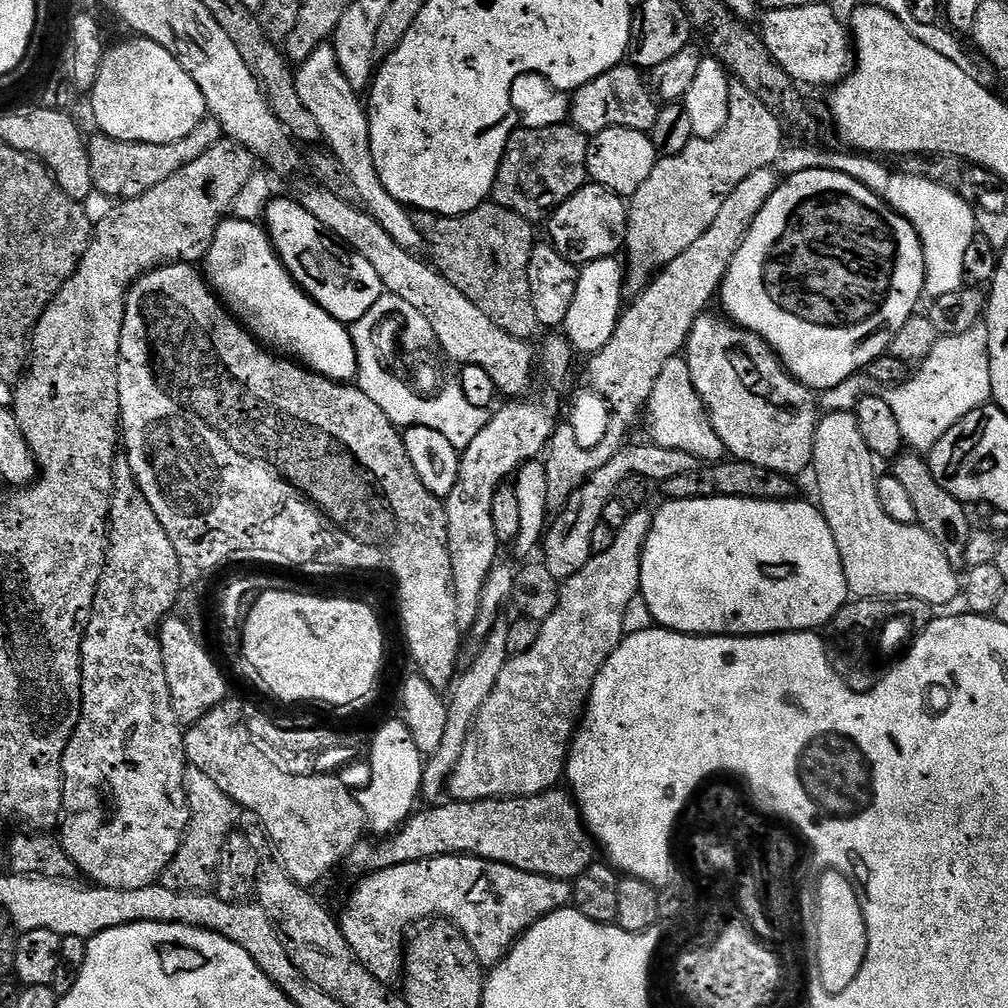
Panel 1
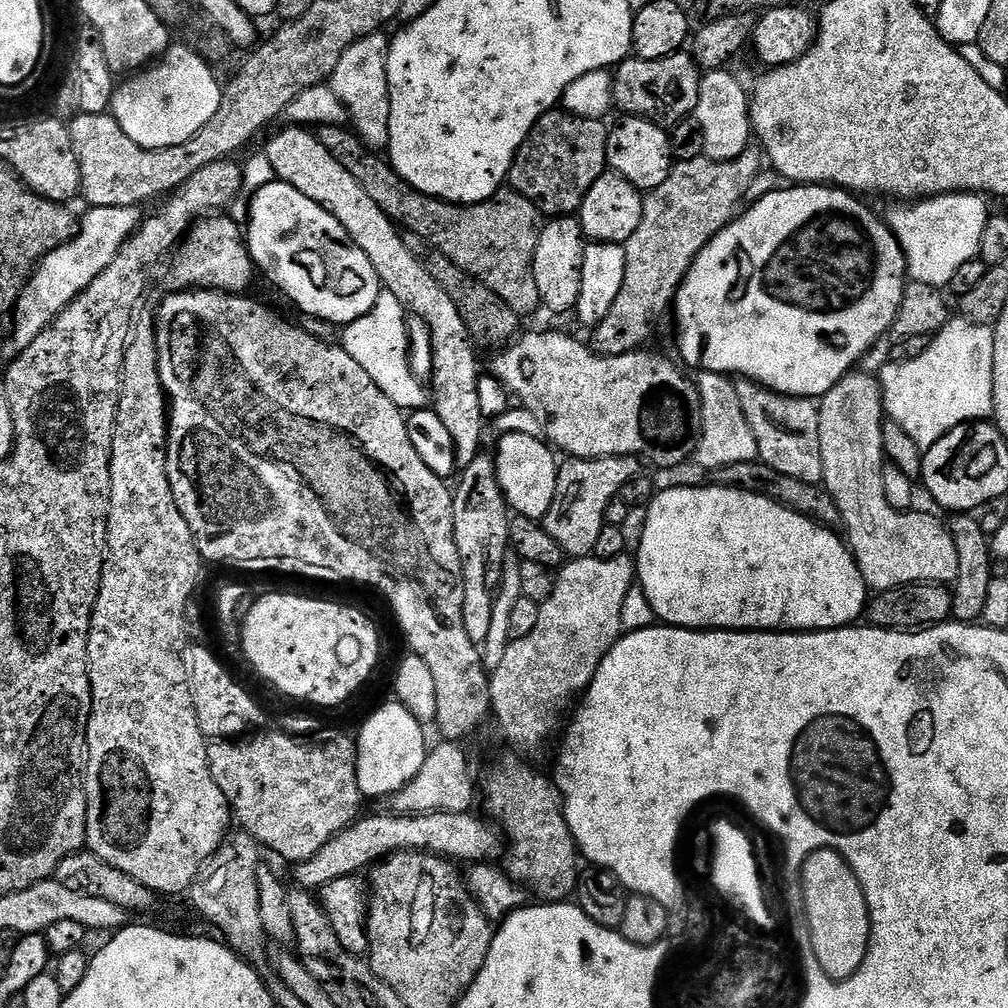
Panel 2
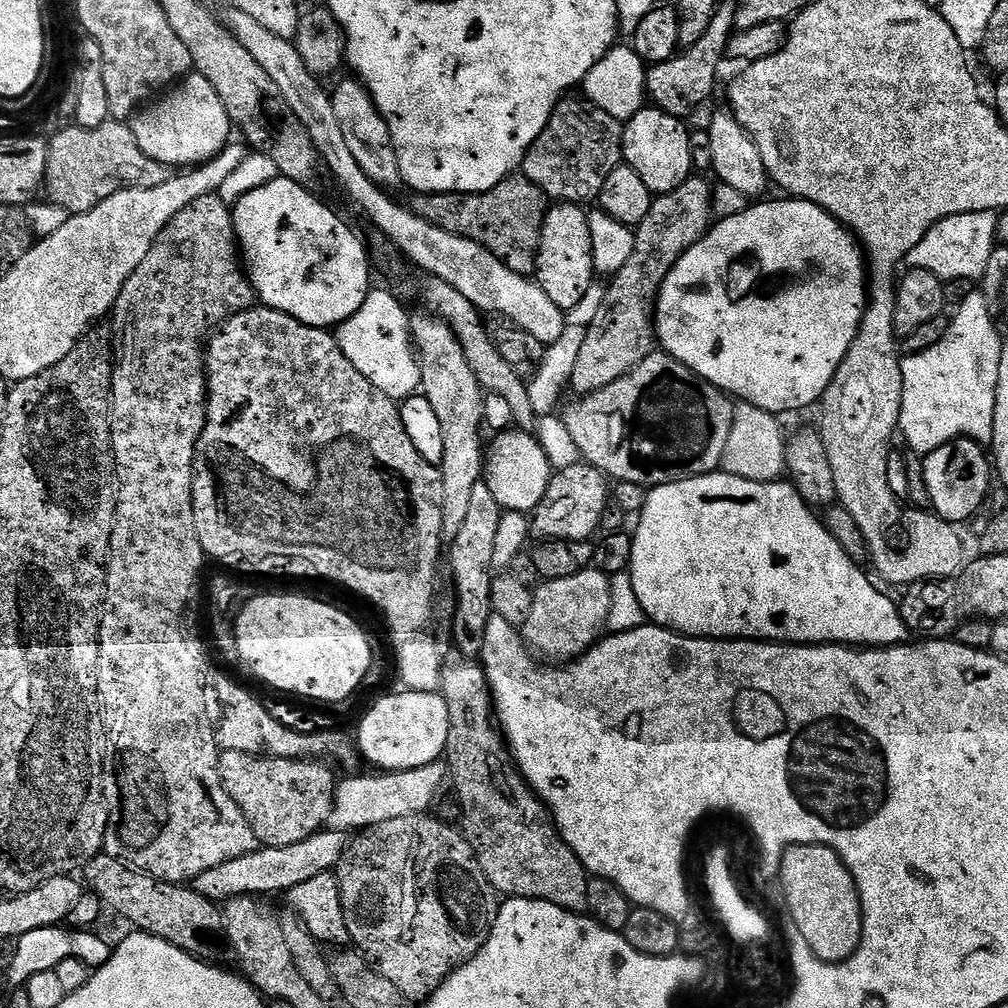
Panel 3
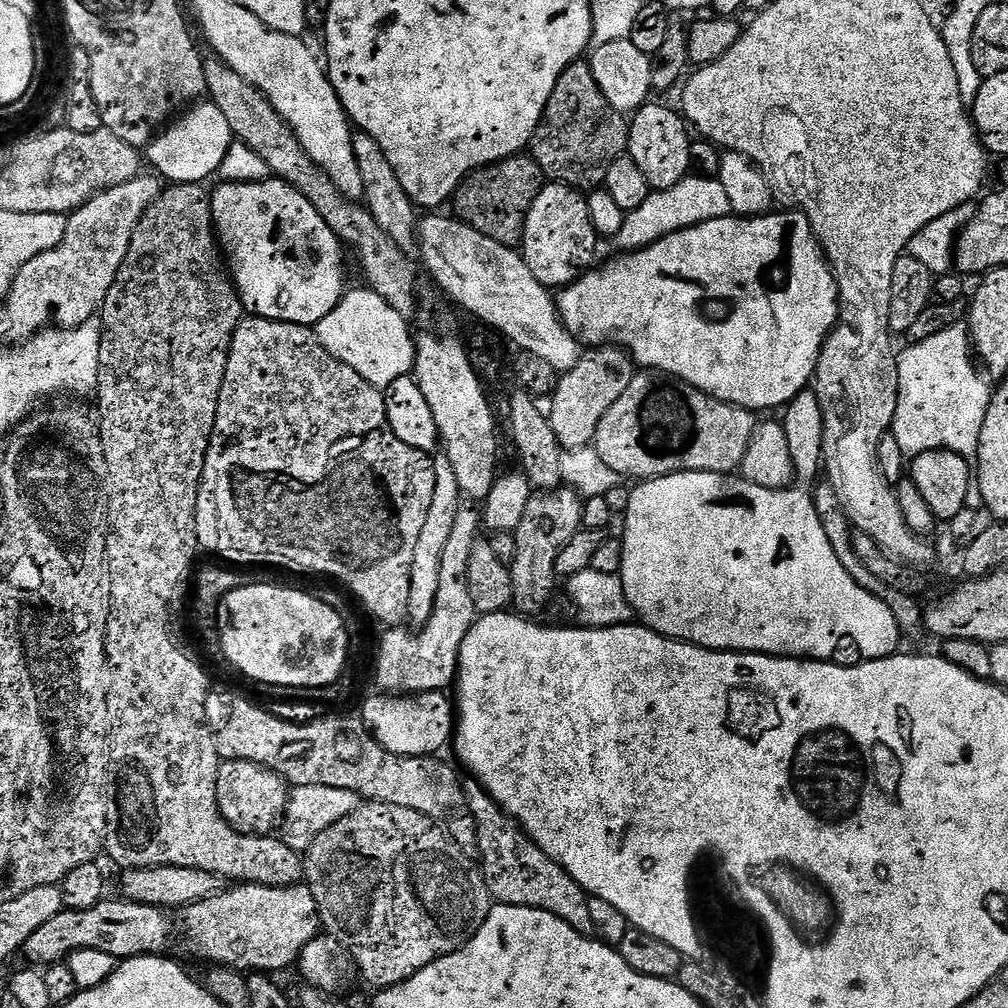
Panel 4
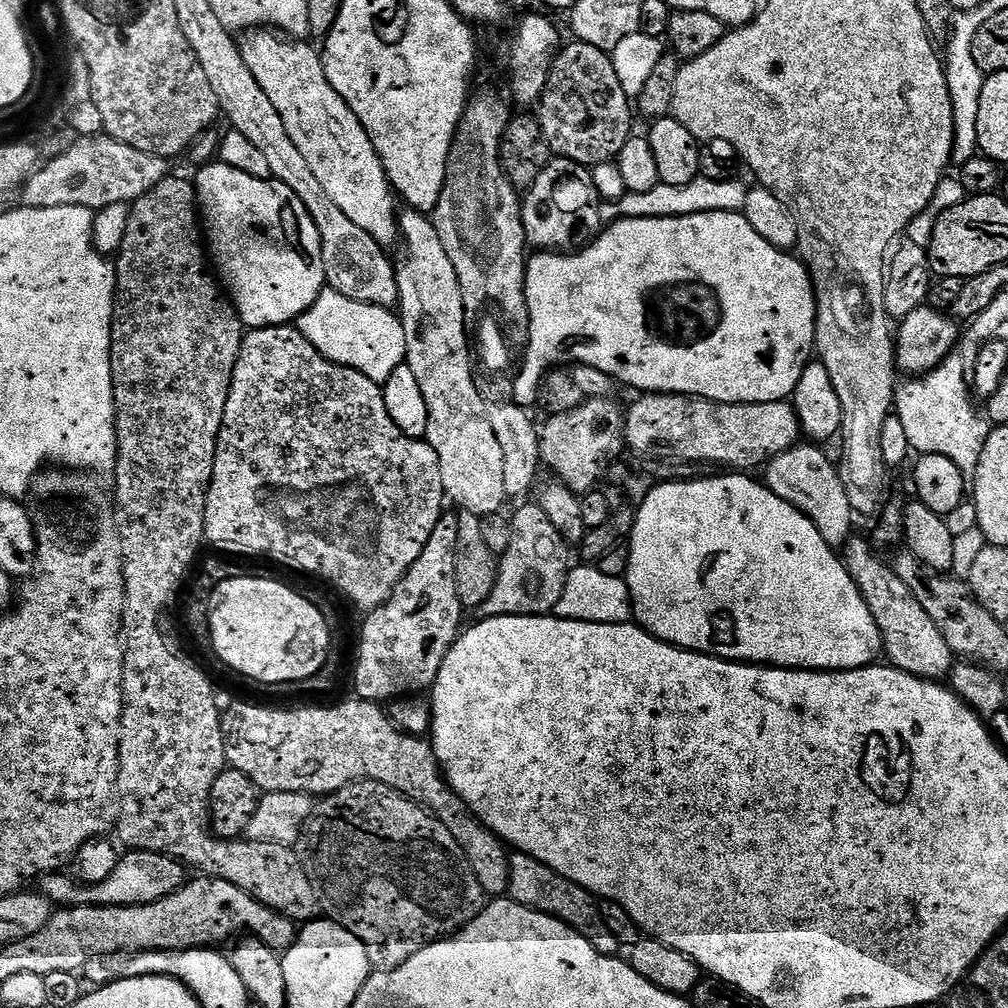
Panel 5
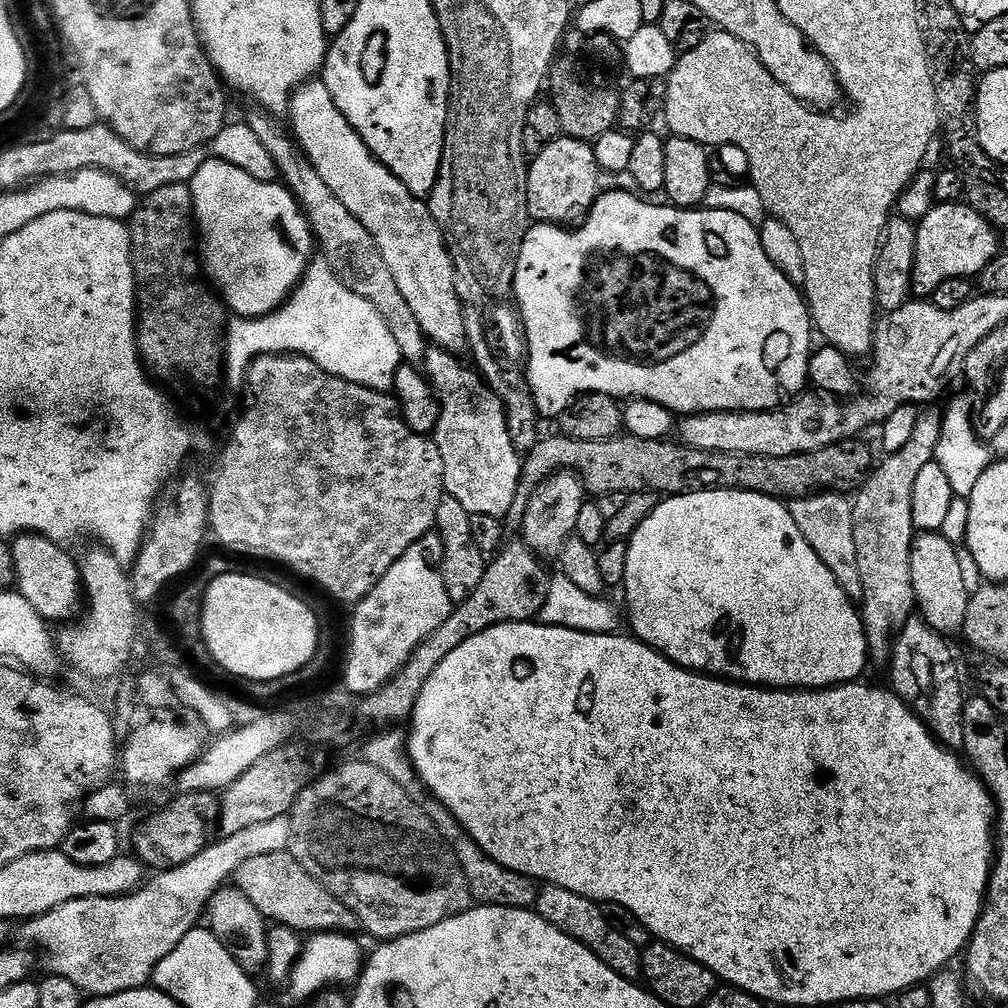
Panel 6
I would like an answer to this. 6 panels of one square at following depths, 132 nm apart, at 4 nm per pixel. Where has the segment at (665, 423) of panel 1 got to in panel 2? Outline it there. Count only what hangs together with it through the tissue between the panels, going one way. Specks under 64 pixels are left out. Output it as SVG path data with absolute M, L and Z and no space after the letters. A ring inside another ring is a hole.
M700 372L697 377L694 383L700 390L702 426L700 442L696 445L695 463L698 462L709 470L715 470L738 462L756 460L760 454L758 442L754 438L750 422L746 422L740 396L736 393L736 384L728 381L731 379L727 375L718 372Z

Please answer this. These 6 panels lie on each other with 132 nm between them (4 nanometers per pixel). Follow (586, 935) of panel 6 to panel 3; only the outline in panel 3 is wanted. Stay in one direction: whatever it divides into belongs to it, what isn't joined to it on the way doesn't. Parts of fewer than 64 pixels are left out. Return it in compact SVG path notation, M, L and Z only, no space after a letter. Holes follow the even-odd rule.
M459 659L453 664L452 661L445 663L444 671L440 673L439 693L444 696L450 714L450 730L444 756L450 773L450 784L456 787L460 812L464 815L464 841L474 850L482 874L501 897L541 900L567 912L587 913L586 890L590 873L584 869L584 863L576 857L574 850L570 850L568 843L560 837L560 831L552 823L548 809L529 788L520 769L516 767L516 761L508 751L505 737L494 719L492 692L488 689L483 667L475 659Z

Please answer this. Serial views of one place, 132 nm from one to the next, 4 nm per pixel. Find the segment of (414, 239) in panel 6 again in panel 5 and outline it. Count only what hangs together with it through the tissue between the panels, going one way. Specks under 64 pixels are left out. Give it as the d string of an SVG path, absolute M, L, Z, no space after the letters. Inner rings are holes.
M252 30L244 38L240 44L240 53L246 66L250 66L250 74L254 74L254 78L258 78L258 86L266 90L266 98L270 98L274 110L278 110L278 115L282 117L286 134L294 138L294 146L298 146L302 158L306 158L310 170L318 177L318 183L326 189L326 195L341 208L346 218L350 218L350 222L354 222L354 226L362 226L362 230L366 230L370 238L385 246L391 246L395 240L397 243L400 236L398 207L396 208L398 197L362 122L358 122L354 110L346 106L338 90L330 86L321 53L317 49L315 52L308 44L295 44L298 43L295 39L281 38L272 30Z

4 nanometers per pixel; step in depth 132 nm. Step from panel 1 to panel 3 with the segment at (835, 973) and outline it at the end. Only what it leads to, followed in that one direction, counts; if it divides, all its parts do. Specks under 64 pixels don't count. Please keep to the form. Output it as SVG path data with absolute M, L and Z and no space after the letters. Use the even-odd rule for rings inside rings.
M794 844L783 849L779 883L788 915L818 959L826 966L848 960L861 942L860 892L837 852L821 844Z

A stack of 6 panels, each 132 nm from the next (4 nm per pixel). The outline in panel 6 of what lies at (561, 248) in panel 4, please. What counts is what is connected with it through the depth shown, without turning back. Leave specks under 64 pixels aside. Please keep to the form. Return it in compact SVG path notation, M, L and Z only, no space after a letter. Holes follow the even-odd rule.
M561 134L542 151L531 157L528 165L528 215L538 224L572 226L583 221L600 195L601 168L593 145Z

